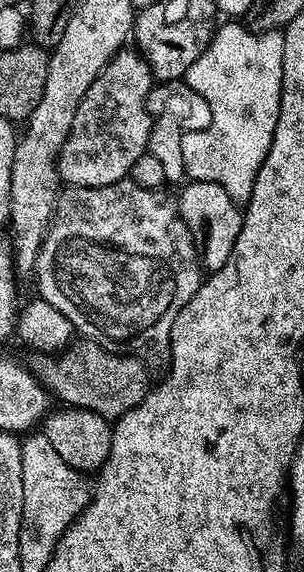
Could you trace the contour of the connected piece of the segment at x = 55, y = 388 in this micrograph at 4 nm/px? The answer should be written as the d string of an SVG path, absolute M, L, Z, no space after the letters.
M91 340L73 341L63 352L39 361L38 377L51 395L57 394L69 407L92 410L109 420L137 406L150 389L149 371L140 359L105 350Z

